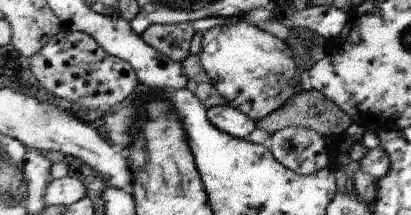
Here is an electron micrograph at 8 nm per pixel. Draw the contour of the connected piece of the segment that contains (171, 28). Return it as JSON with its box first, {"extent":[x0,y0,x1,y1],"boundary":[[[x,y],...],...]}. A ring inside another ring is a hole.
{"extent":[140,22,196,63],"boundary":[[[190,22],[156,24],[144,30],[140,37],[155,50],[182,63],[190,56],[189,47],[196,32]]]}

